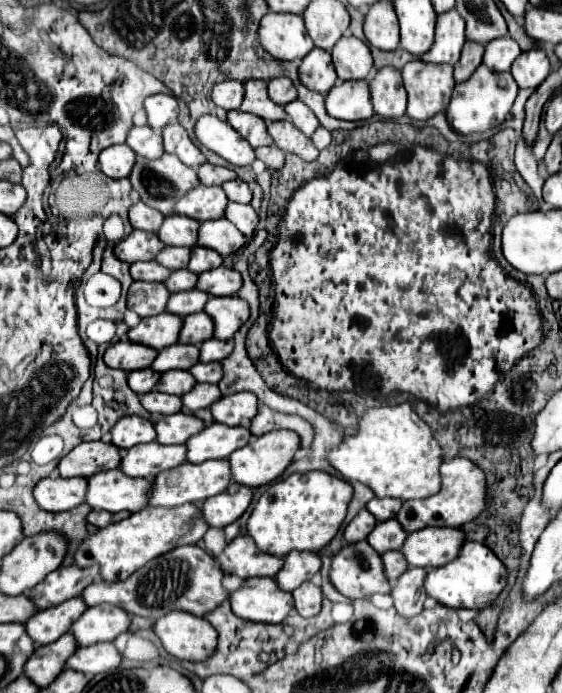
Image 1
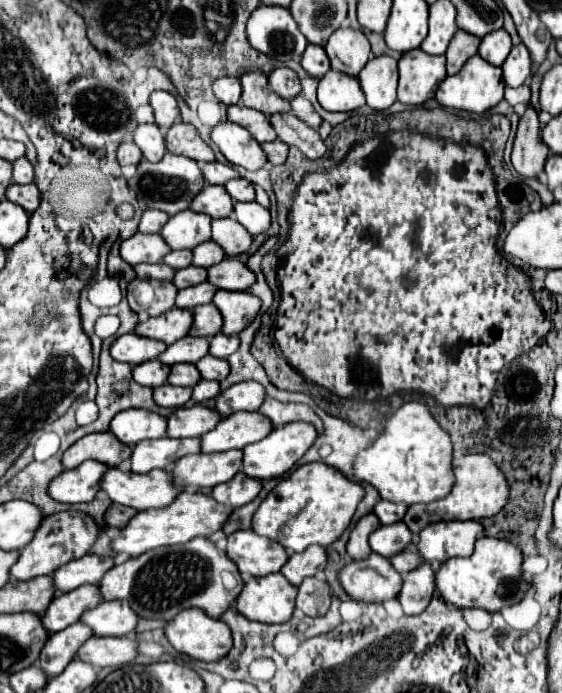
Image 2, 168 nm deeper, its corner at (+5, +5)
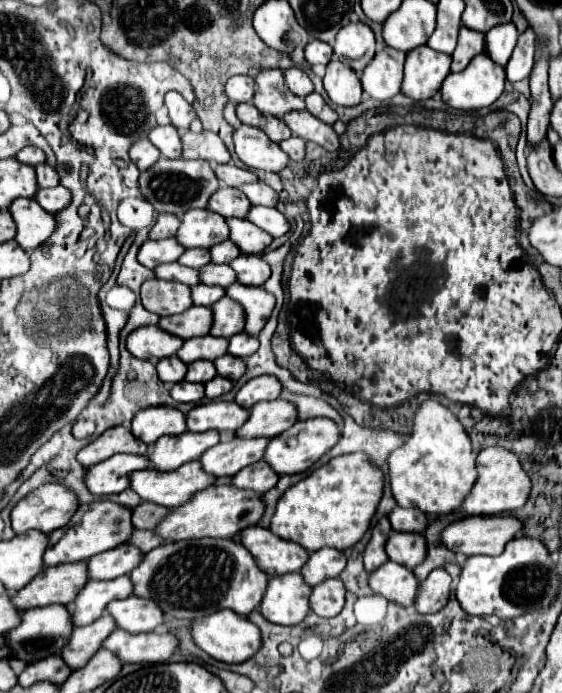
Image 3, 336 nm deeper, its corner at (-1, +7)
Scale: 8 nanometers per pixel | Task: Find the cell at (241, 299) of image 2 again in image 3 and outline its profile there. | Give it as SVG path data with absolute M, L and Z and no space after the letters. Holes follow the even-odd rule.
M232 283L230 287L226 287L226 295L242 305L242 309L246 313L244 331L248 335L258 335L258 331L268 321L276 299L262 287L248 287L248 285L240 285L240 283Z

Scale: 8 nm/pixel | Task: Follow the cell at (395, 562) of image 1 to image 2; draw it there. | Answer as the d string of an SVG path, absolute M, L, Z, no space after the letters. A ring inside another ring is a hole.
M412 543L406 551L398 553L396 557L390 559L390 563L394 565L394 569L400 573L400 575L406 575L410 571L414 571L414 567L418 567L422 563L422 557L418 557L418 549L416 549L416 543Z

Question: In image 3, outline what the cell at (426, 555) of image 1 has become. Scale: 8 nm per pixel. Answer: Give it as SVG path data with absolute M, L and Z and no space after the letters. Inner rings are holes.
M466 517L450 523L440 541L454 553L470 555L500 555L504 543L514 539L522 523L516 517Z

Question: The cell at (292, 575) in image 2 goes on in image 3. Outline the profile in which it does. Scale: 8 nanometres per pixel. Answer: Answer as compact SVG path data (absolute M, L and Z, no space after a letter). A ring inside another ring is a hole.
M324 547L308 557L304 567L300 569L300 575L310 587L314 587L326 577L338 577L344 567L346 567L346 555L338 549Z

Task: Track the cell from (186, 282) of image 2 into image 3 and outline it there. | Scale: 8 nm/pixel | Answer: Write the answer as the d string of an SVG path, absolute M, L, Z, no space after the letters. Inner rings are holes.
M208 263L204 265L200 271L200 283L206 283L206 285L220 285L220 287L228 287L236 281L236 273L232 271L230 265L214 265L214 263Z

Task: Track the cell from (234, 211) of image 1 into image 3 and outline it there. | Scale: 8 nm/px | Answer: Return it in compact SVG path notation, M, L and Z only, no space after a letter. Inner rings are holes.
M252 205L246 219L252 221L254 225L258 225L260 229L264 229L266 233L270 233L272 237L282 237L284 233L290 231L290 223L286 221L286 217L276 207Z

